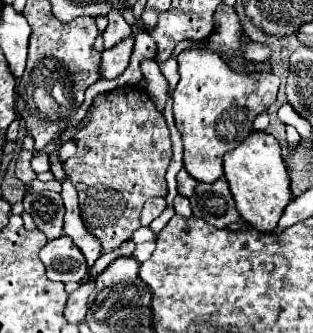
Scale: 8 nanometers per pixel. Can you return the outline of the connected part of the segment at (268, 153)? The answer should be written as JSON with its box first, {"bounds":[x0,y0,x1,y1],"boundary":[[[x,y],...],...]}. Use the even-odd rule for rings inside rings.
{"bounds":[224,131,292,233],"boundary":[[[254,131],[246,141],[242,141],[224,157],[224,177],[230,183],[240,217],[260,233],[272,233],[292,199],[290,177],[282,161],[278,141],[268,133]]]}

